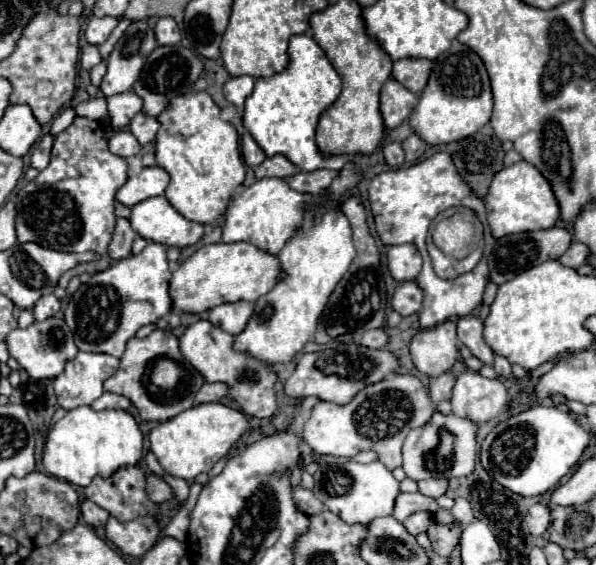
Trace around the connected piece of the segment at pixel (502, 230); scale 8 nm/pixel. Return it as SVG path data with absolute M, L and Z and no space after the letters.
M525 160L509 168L503 168L499 170L499 174L495 174L489 192L485 196L485 206L487 206L487 222L495 238L527 230L541 230L553 226L559 220L559 202L553 194L549 180L533 164Z

